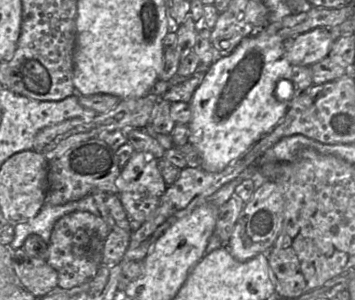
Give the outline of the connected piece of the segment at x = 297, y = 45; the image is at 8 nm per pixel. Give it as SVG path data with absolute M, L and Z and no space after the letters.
M315 28L285 42L285 57L292 66L310 67L329 55L332 44L329 29Z

